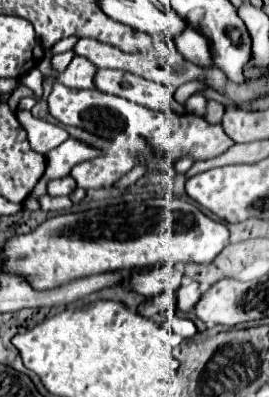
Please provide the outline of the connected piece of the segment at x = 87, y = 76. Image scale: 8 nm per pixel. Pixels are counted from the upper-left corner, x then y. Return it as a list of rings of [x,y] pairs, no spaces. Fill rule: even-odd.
[[[74,57],[66,67],[66,71],[58,75],[58,79],[66,87],[94,89],[94,73],[96,73],[96,67],[90,61],[86,61],[84,57]]]

